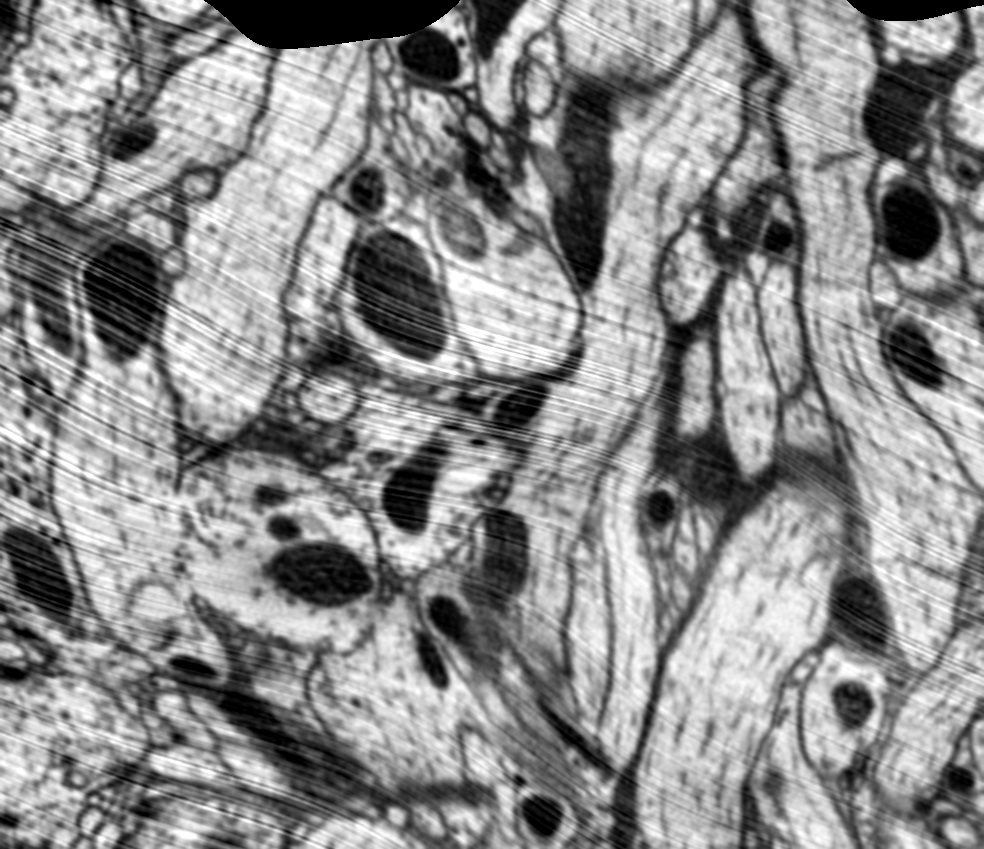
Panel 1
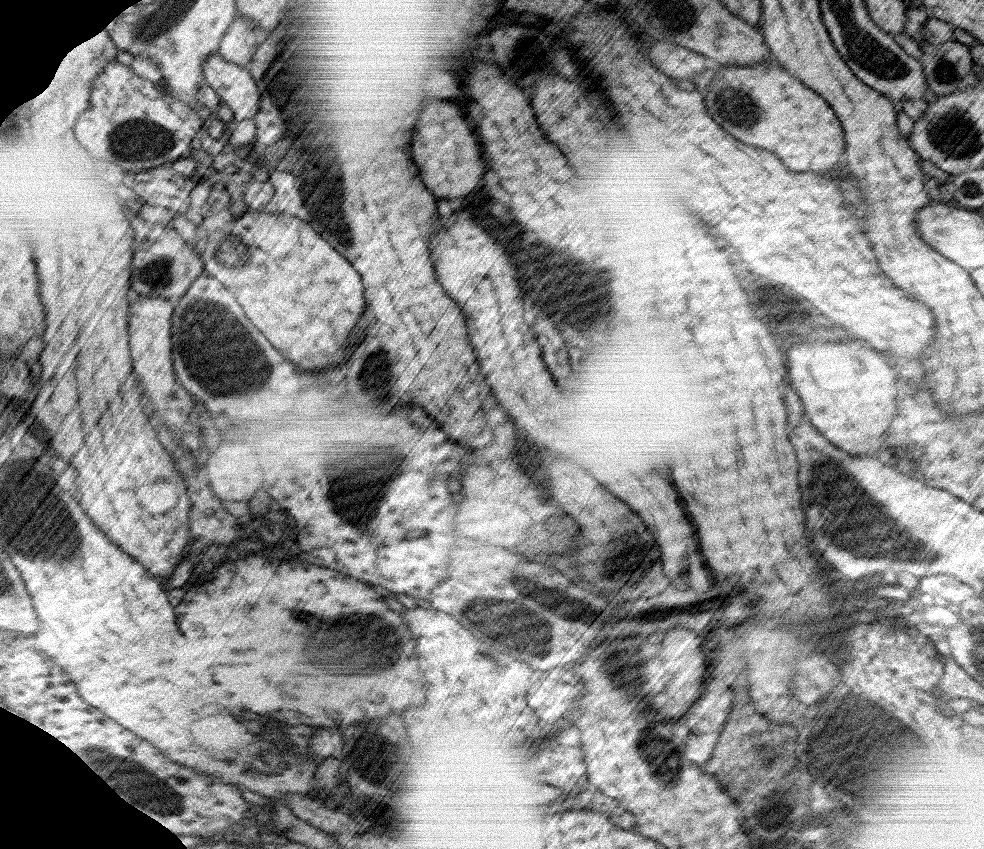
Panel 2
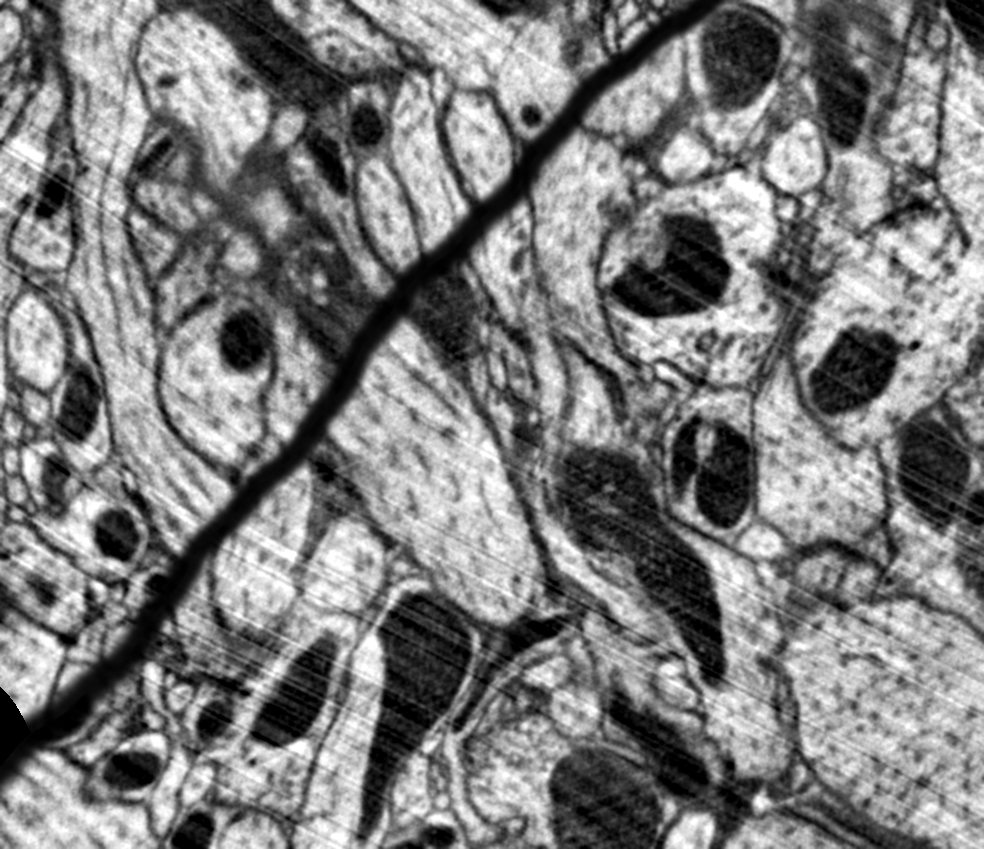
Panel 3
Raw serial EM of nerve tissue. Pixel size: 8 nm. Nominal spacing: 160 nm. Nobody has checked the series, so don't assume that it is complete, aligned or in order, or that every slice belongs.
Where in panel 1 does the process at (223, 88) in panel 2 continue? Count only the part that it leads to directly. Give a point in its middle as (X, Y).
(540, 86)

